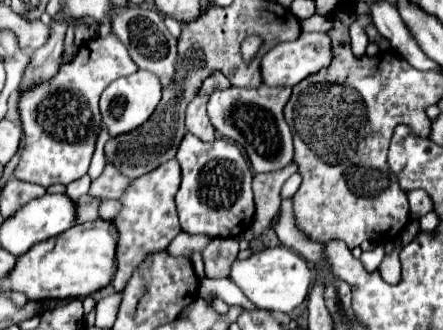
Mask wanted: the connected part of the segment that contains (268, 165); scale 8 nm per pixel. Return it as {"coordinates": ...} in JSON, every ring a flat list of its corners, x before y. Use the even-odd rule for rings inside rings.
{"coordinates":[[291,86,229,88,213,92,209,100,207,112,215,130,245,148,255,172,275,172,293,162,293,132,283,116,283,108,291,98,291,92]]}

